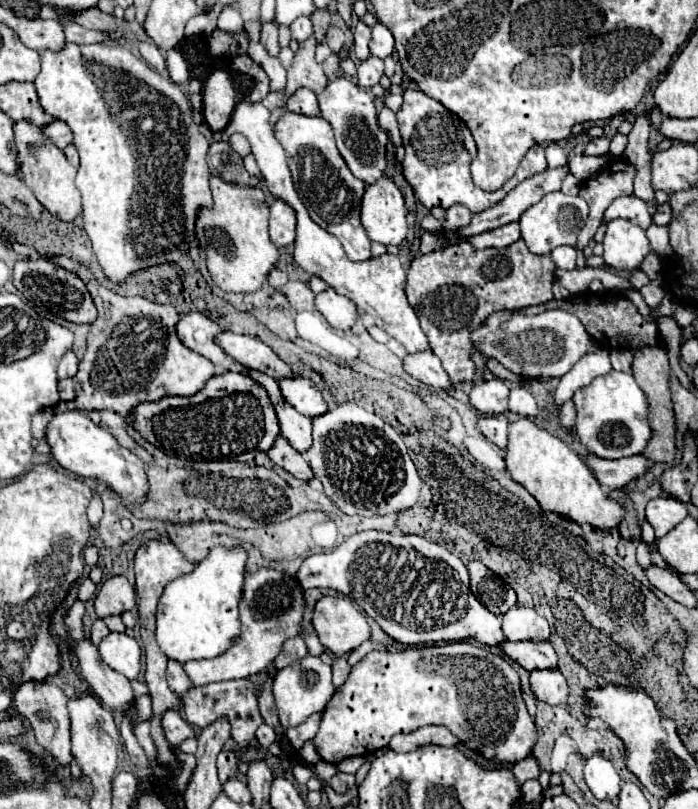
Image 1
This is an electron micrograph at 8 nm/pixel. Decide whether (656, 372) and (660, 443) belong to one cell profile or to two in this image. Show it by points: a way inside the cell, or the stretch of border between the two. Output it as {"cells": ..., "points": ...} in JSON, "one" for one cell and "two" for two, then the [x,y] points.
{"cells":"one","points":[[659,408]]}

